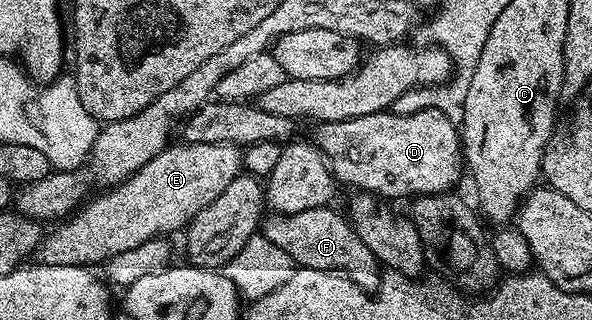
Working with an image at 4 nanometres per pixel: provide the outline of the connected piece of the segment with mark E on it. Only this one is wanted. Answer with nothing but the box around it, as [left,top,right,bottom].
[38,143,244,267]

